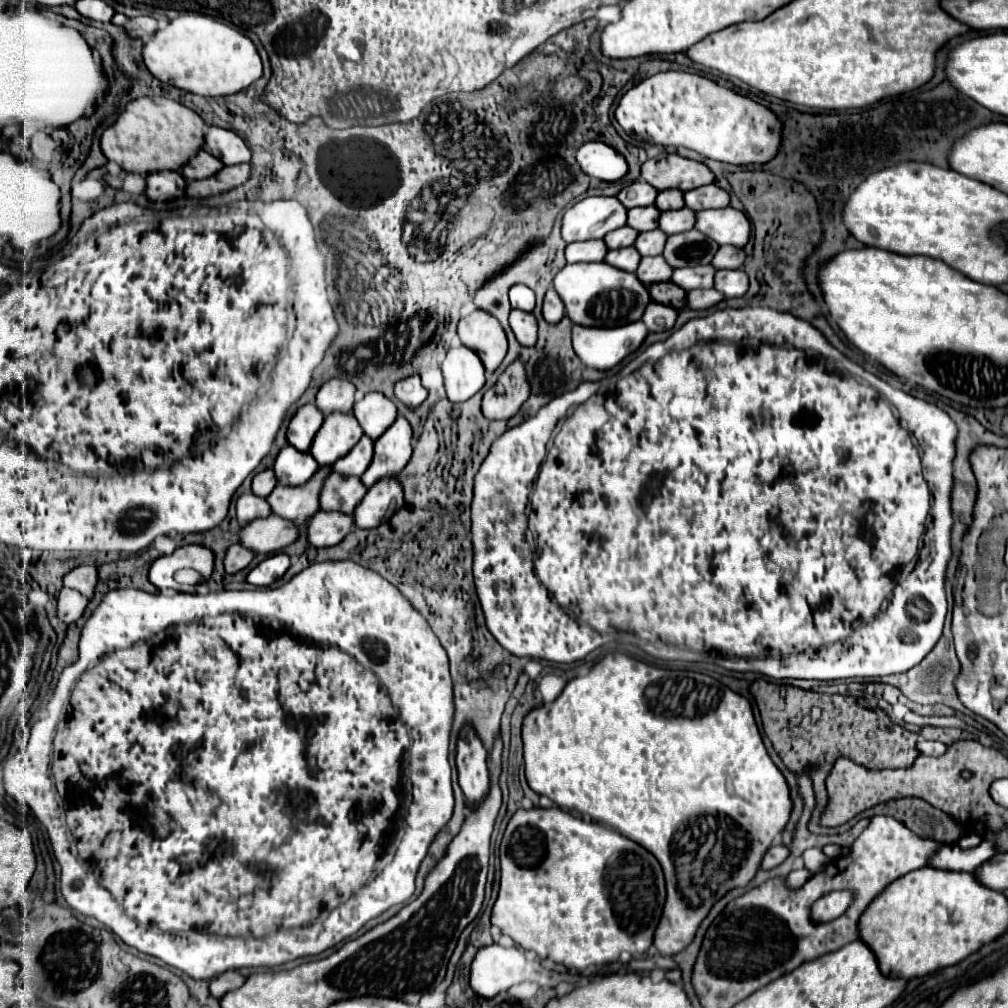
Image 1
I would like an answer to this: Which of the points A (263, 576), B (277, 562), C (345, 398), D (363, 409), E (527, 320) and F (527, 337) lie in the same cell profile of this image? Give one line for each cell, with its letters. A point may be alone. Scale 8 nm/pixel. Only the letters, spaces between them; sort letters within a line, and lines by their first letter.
A B
C
D
E F

